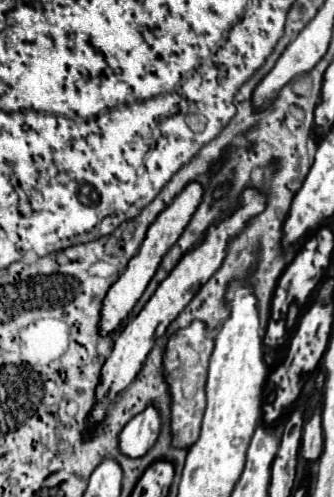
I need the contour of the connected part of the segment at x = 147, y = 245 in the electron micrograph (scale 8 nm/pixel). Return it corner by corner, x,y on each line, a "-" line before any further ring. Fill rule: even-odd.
191,181
175,199
173,203
163,209
157,219
151,223
151,227
147,229
147,235
137,251
137,255
127,263
127,271
123,271
119,275
119,279
109,287
107,295
105,295
105,301
103,301
103,307
101,307
101,321
99,321
99,335
101,337
109,337
113,335
121,325
123,321
131,315
135,303
139,301
139,297
143,295
145,287
149,285
149,281
153,279
163,255
175,245
175,241
181,237
183,229
187,227
187,223
191,221
193,213
197,211
199,203
201,203
201,197
203,197
203,185
197,183
197,181

